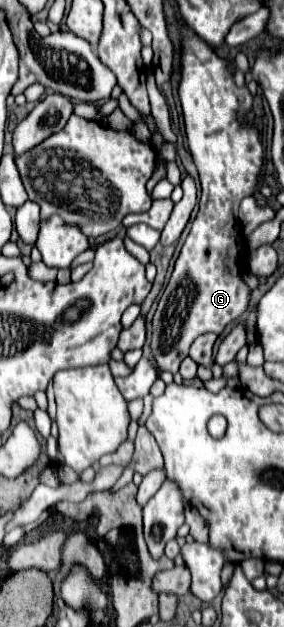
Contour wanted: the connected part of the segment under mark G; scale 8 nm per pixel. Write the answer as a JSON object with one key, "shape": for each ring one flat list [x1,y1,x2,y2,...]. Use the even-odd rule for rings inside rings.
{"shape":[[187,31,183,37,183,57,181,57,181,85,179,85,179,99,185,117,185,133,187,133,187,147,193,155,195,167,199,171,201,196,198,202,199,211,191,225,191,231,181,247,181,253,175,261,175,271,161,295,159,307,153,315,151,323,151,353,161,371,177,373,181,361,189,355,189,347,193,341,203,333,223,333,223,329,237,321,249,307,251,289,243,281,243,273,247,271,247,245,241,235,237,209,245,197,257,193,265,151,261,145,259,129,247,121,247,113,253,107,253,99,247,87,237,87,233,81,233,73,227,59,215,55,215,51,199,39,193,31],[231,245,239,247,239,257,229,265,229,249]]}

